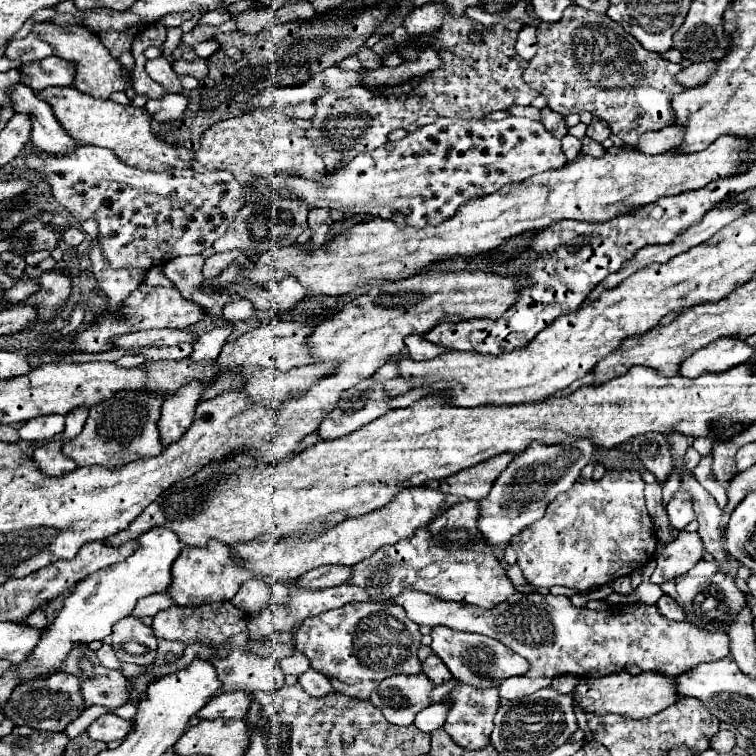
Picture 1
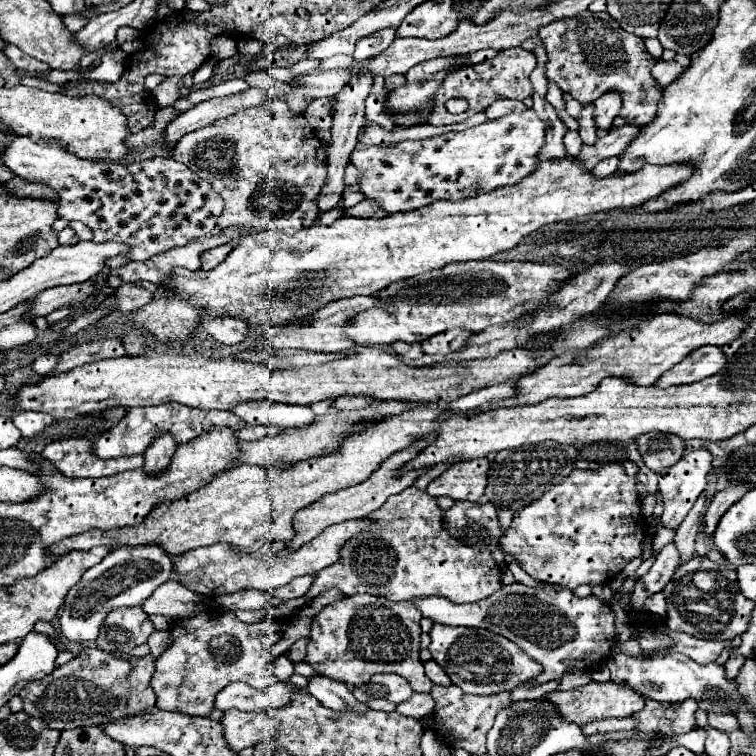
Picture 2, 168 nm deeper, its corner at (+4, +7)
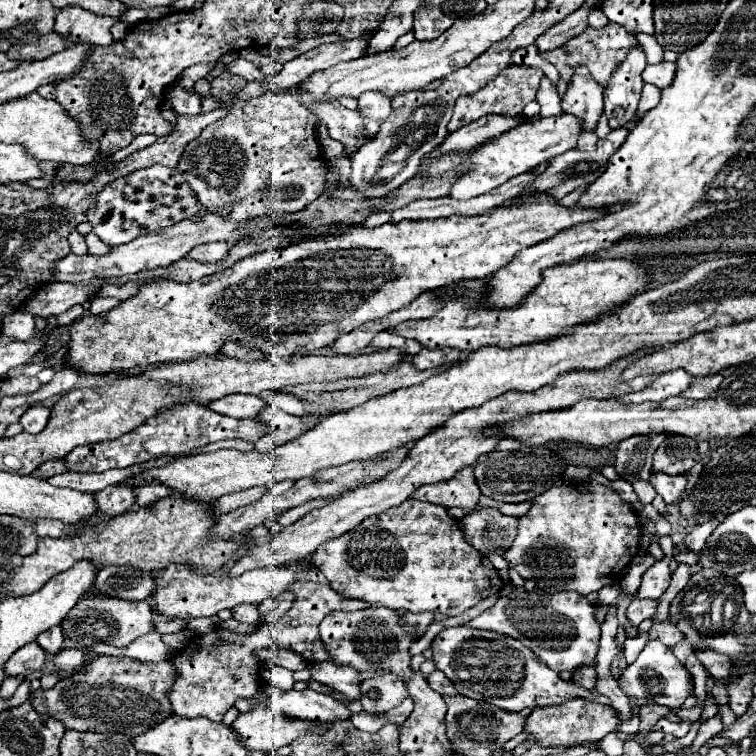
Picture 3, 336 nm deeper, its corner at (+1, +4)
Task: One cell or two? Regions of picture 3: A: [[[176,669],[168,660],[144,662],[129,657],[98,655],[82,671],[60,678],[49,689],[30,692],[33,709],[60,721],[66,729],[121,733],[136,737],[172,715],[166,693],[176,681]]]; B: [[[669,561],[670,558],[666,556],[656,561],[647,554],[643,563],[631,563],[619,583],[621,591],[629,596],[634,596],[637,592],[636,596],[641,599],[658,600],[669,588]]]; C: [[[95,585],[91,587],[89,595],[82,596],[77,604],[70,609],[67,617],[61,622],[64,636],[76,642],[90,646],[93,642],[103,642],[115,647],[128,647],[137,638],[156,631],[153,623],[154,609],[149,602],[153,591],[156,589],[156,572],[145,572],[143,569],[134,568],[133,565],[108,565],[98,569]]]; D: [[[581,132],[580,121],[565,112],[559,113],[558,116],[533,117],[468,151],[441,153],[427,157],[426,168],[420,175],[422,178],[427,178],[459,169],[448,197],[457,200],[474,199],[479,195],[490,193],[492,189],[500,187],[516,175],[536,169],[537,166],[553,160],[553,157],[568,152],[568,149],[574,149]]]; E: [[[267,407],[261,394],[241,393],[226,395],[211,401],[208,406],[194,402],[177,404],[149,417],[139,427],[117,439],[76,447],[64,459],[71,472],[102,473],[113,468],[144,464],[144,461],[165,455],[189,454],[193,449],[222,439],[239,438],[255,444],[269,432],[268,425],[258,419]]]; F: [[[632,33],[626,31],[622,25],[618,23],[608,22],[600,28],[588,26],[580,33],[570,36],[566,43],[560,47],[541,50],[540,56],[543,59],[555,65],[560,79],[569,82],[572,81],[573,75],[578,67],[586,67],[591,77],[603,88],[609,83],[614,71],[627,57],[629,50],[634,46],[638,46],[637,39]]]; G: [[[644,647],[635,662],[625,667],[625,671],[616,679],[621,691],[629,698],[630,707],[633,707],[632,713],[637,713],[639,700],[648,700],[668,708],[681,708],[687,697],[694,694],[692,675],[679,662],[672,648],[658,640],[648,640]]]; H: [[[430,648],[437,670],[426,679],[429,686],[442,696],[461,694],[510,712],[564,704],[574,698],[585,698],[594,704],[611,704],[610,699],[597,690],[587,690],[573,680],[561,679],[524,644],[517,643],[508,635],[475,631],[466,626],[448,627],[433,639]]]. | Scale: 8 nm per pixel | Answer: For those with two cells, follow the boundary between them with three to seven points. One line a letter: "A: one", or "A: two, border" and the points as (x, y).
A: one
B: two, border (655, 560), (642, 573), (637, 592)
C: two, border (89, 594), (115, 596), (127, 600), (146, 599), (148, 601)
D: one
E: two, border (208, 406), (214, 412), (235, 418), (257, 418)
F: one
G: one
H: two, border (437, 670), (440, 670), (449, 679), (458, 693)

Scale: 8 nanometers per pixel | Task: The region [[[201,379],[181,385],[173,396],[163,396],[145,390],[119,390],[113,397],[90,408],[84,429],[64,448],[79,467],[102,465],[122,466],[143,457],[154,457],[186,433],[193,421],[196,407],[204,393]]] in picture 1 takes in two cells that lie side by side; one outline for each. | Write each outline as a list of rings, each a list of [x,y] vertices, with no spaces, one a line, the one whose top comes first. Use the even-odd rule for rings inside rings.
[[[201,379],[181,385],[173,396],[167,396],[163,403],[159,429],[164,446],[170,445],[186,433],[193,421],[196,407],[204,393]]]
[[[119,390],[113,397],[90,408],[84,429],[64,448],[79,467],[102,465],[108,468],[122,466],[143,457],[162,453],[163,445],[159,420],[167,396],[145,390]]]

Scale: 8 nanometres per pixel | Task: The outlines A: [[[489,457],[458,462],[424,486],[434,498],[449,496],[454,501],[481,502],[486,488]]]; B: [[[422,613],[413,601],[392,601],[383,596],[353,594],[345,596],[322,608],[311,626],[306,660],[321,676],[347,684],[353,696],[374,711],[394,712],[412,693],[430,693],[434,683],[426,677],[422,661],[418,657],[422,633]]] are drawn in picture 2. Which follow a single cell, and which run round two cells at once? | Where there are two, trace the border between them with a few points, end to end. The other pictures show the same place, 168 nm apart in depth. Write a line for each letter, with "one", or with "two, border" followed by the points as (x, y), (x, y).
A: one
B: two, border (352, 688), (366, 681), (374, 673), (391, 672), (398, 673), (413, 692)

